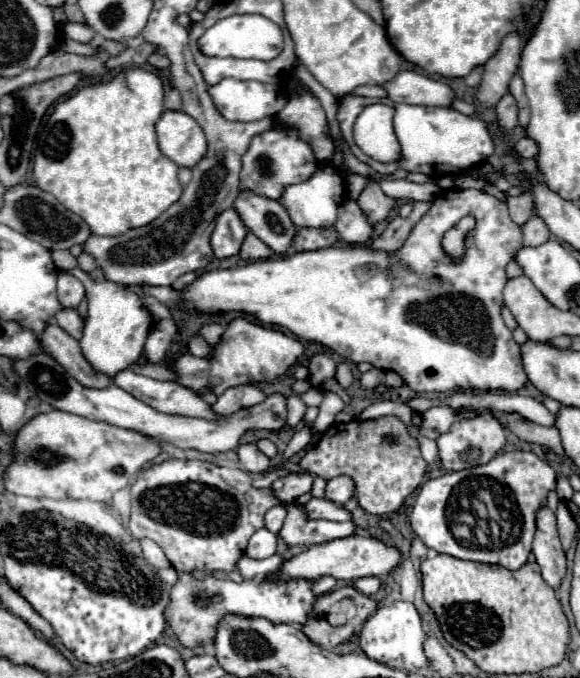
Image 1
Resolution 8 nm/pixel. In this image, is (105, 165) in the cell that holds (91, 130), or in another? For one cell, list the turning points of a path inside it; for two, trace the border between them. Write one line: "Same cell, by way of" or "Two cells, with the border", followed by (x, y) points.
Same cell, by way of (89, 150)

